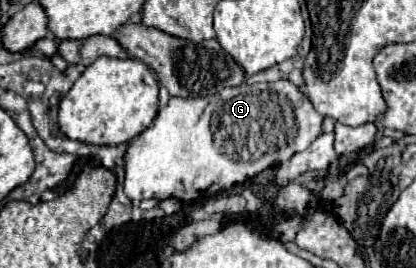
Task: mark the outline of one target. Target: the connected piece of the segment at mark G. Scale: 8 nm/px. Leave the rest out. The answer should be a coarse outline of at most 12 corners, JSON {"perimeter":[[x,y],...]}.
{"perimeter":[[289,81],[171,97],[125,151],[125,195],[201,201],[305,151]]}

